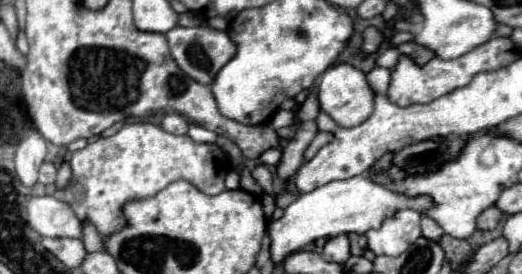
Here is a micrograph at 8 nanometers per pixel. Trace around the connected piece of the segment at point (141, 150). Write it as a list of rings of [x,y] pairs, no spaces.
[[[126,123],[116,135],[100,137],[76,151],[70,165],[72,179],[68,187],[58,189],[54,197],[68,203],[80,221],[90,219],[102,237],[112,235],[112,231],[118,233],[126,225],[122,207],[128,201],[154,197],[178,179],[190,181],[206,195],[218,195],[224,191],[224,177],[230,169],[230,161],[218,145],[194,145],[188,135],[170,135],[154,123]]]

